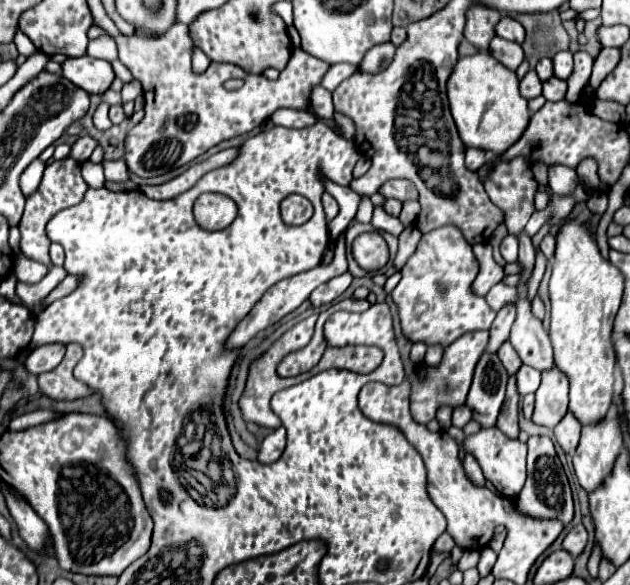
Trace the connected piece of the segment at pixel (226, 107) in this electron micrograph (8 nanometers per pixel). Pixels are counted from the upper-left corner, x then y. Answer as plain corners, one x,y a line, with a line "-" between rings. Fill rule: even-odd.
175,23
167,35
153,41
135,35
115,37
119,59
129,67
133,77
143,83
145,117
125,137
127,169
139,177
155,177
187,165
213,145
253,131
279,107
307,109
311,87
319,85
329,69
325,61
319,61
301,49
293,49
291,59
277,81
243,73
243,69
225,63
211,63
205,73
195,75
187,51
187,31
189,25
-
235,77
245,79
245,85
237,91
227,91
223,83

